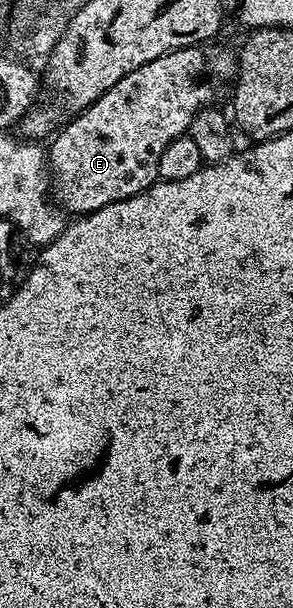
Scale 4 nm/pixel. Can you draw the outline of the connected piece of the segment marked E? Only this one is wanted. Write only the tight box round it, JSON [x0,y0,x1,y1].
[48,44,235,215]

